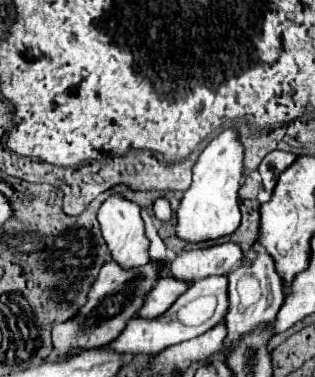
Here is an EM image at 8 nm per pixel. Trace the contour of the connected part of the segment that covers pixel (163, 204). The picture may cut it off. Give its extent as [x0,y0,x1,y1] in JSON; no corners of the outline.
[152,196,172,222]

